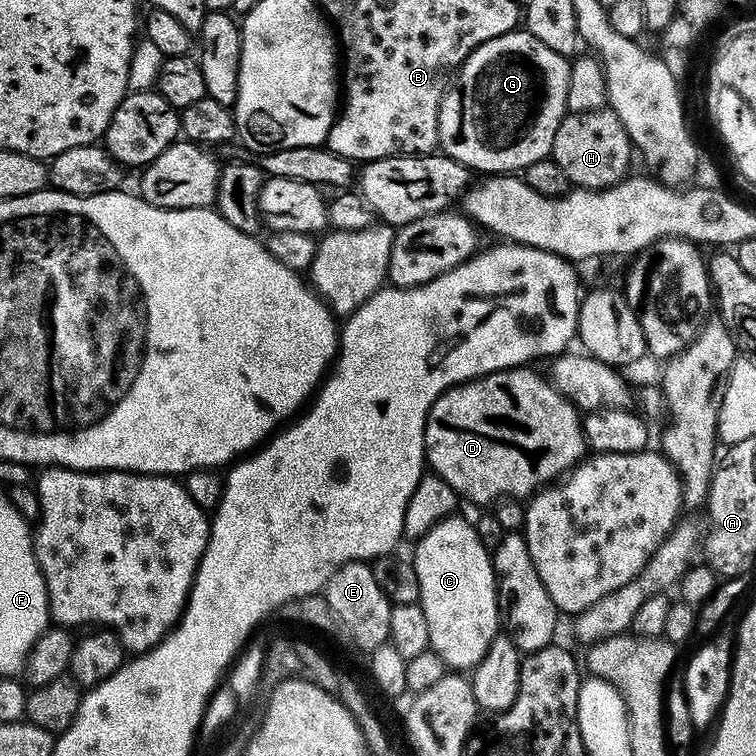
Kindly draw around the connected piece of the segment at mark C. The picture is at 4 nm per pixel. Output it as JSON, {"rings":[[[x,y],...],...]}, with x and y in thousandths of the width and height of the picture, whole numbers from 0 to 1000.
{"rings":[[[594,680],[570,701],[549,716],[550,735],[544,737],[556,771],[556,804],[563,812],[569,833],[566,851],[598,886],[623,886],[643,865],[648,849],[664,831],[661,795],[656,787],[656,755],[651,751],[647,726],[636,714],[626,689],[612,688],[608,680]]]}

